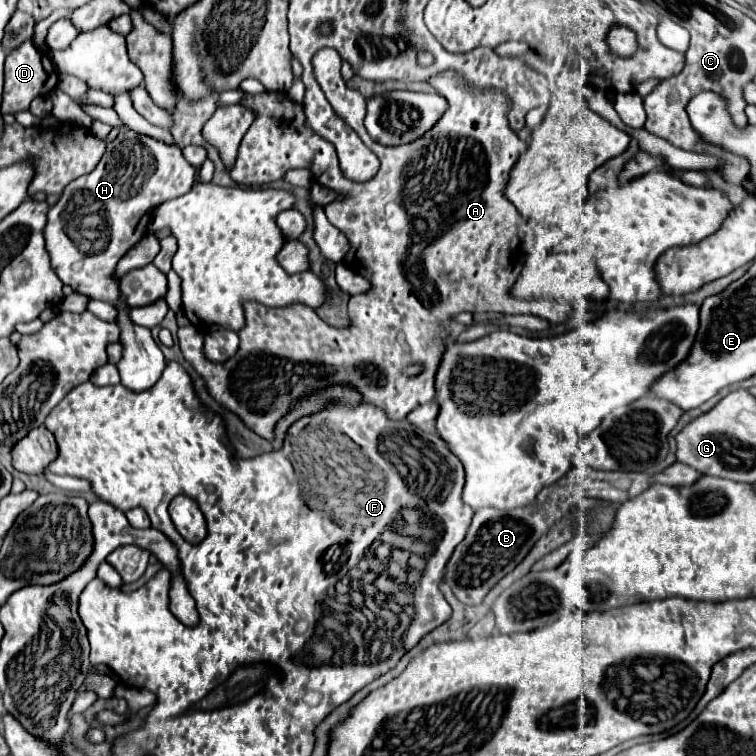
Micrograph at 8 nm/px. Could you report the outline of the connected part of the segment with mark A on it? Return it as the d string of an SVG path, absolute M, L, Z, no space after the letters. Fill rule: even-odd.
M320 49L314 55L314 73L324 87L324 93L334 107L336 115L344 119L362 139L362 143L376 153L380 159L380 171L364 183L350 181L344 177L338 165L336 149L332 143L318 137L312 129L306 127L304 115L298 111L300 105L292 103L286 93L262 93L248 95L242 101L246 107L256 111L256 121L250 131L244 135L242 145L238 149L236 163L230 171L232 179L242 185L266 185L278 181L284 171L296 168L308 168L316 173L316 181L324 187L336 189L344 193L346 199L330 203L324 211L328 221L340 229L352 249L344 257L344 263L366 277L372 283L372 289L362 295L354 295L348 303L350 325L344 329L330 327L324 323L312 309L306 305L290 305L284 309L264 307L256 301L244 303L245 326L238 332L240 339L238 353L230 357L226 363L215 364L208 361L203 354L204 333L196 330L194 325L179 328L177 337L184 358L200 377L206 381L210 395L222 403L226 409L234 411L254 433L272 441L276 423L292 411L294 403L302 397L314 395L314 391L322 391L334 385L350 385L354 387L364 403L380 407L392 421L404 419L412 409L424 405L434 399L434 379L436 369L440 365L440 353L444 353L450 333L444 323L456 317L462 311L470 313L502 313L502 315L536 315L550 323L562 323L568 319L572 307L568 303L560 303L556 299L538 297L538 299L516 299L512 297L512 287L520 277L522 263L518 259L520 245L524 241L524 233L530 231L528 223L520 217L516 207L502 195L506 187L508 173L518 161L520 153L526 145L518 139L518 135L510 129L506 121L508 99L500 91L468 91L464 81L456 77L456 73L436 75L430 83L448 99L448 111L436 123L432 131L414 143L400 147L384 147L370 139L364 117L366 117L366 101L358 91L348 89L346 81L340 75L340 55L334 49ZM276 109L290 109L290 119L276 119ZM410 363L422 363L424 371L418 377L406 377L404 367Z

